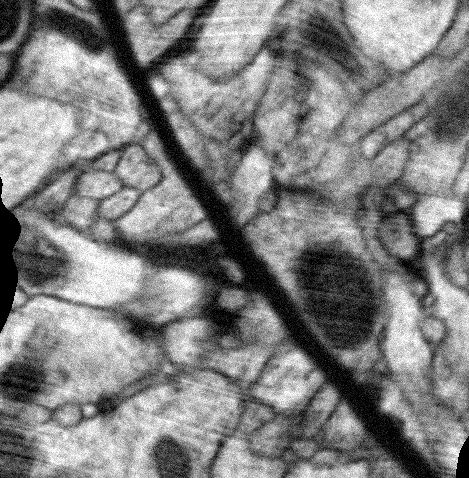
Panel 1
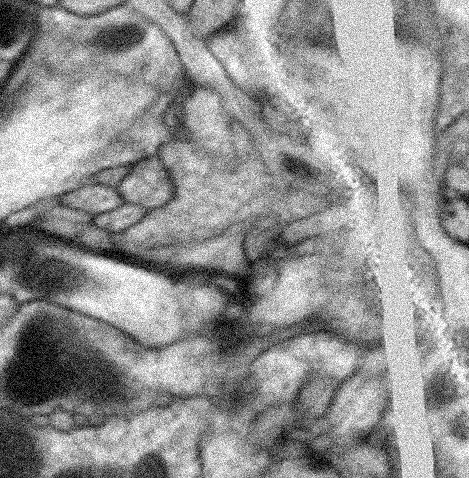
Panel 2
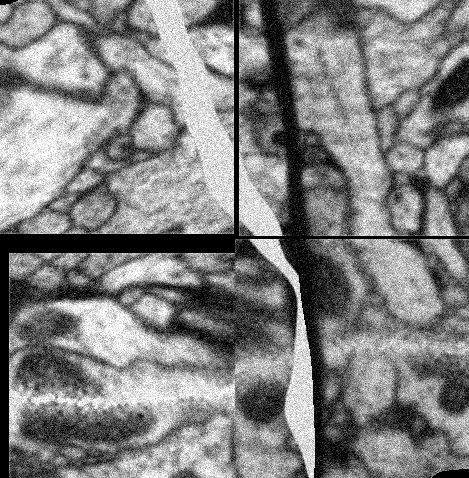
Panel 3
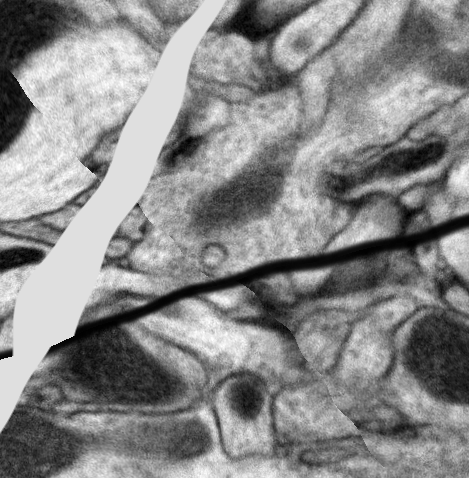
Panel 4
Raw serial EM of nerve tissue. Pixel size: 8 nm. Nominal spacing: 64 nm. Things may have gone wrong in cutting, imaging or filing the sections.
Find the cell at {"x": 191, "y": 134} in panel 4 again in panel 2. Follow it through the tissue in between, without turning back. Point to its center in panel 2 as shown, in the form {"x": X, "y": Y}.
{"x": 288, "y": 160}

